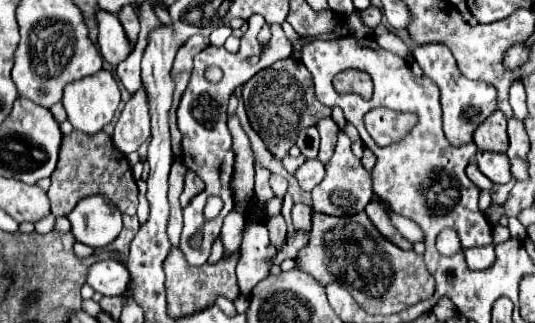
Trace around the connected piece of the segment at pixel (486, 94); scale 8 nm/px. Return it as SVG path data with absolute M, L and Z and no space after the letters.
M427 45L427 47L417 47L413 51L415 61L423 69L423 75L433 79L441 91L441 105L443 105L443 131L445 137L449 139L451 145L461 147L471 143L473 131L497 109L495 105L495 87L485 83L485 81L471 81L467 79L457 63L453 53L445 45Z

